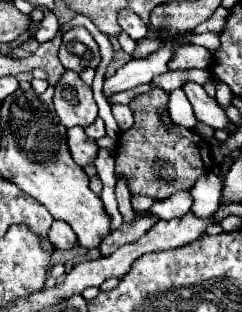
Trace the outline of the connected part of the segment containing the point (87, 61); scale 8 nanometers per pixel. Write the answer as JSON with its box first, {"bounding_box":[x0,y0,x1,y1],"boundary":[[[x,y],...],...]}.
{"bounding_box":[59,27,101,71],"boundary":[[[71,27],[63,33],[63,43],[59,47],[59,59],[65,69],[83,71],[85,67],[97,67],[101,61],[99,45],[85,27]]]}

